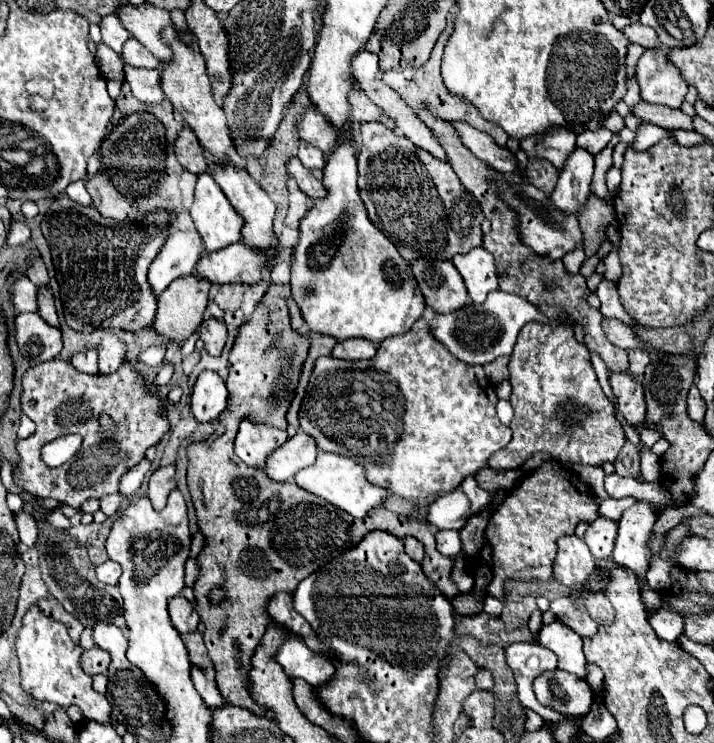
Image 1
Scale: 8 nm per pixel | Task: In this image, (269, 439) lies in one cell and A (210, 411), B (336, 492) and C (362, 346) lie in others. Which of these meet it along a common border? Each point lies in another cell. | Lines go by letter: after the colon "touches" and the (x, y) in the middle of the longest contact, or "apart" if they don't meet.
A: apart
B: apart
C: apart

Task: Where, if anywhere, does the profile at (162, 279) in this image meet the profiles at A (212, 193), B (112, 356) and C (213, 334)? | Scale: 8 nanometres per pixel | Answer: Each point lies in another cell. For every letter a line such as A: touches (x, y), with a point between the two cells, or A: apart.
A: touches (200, 236)
B: apart
C: apart

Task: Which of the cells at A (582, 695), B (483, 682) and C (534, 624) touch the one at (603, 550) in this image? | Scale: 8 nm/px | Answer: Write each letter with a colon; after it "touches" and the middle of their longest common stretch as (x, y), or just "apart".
A: apart
B: apart
C: apart

